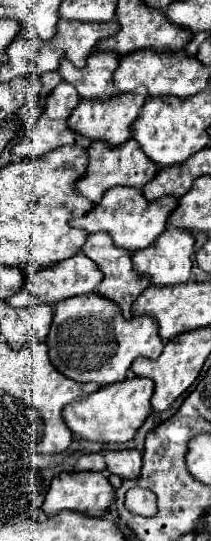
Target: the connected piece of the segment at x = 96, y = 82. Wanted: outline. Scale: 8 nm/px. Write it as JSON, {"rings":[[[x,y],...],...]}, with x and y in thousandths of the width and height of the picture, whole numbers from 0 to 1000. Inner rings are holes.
{"rings":[[[441,94],[412,109],[403,128],[370,128],[327,111],[299,107],[270,131],[303,150],[346,155],[384,183],[498,187],[545,168],[536,135],[555,128],[555,116],[564,109],[545,98]]]}

